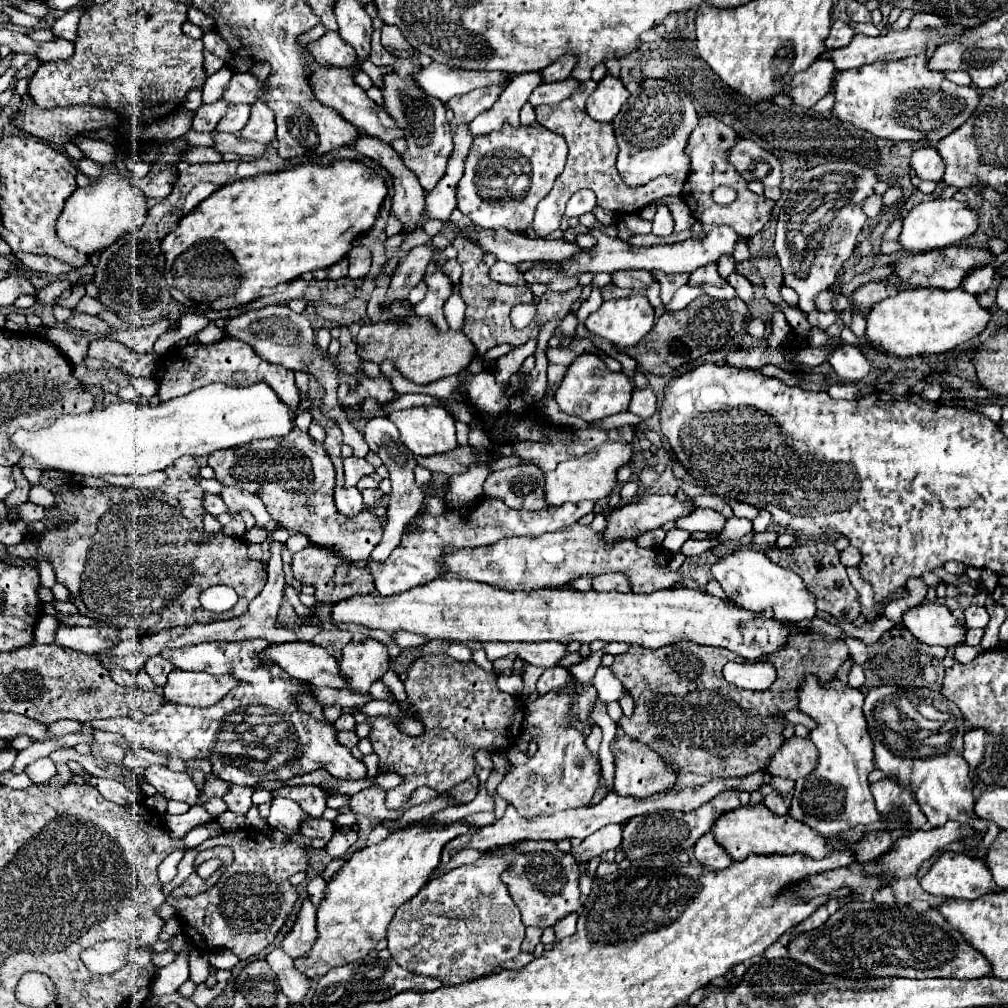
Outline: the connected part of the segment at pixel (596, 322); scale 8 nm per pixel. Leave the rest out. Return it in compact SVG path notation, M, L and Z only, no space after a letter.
M640 292L618 300L606 300L586 318L586 328L614 346L638 344L654 326L654 308Z

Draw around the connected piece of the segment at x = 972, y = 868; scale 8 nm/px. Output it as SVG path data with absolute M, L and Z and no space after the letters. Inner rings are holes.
M944 852L920 886L932 896L976 900L990 892L992 874L982 860L972 860L962 852Z

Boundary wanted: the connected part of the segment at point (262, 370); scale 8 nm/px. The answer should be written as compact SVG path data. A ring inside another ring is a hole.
M224 336L220 342L216 342L212 346L188 344L184 348L172 350L170 354L164 356L162 366L160 366L160 370L156 370L154 376L158 378L158 384L160 384L160 390L158 390L160 400L184 396L184 394L188 394L188 390L196 390L196 388L212 384L212 382L222 382L228 386L248 386L248 384L256 384L256 382L266 382L270 388L274 388L274 392L282 400L286 400L286 404L290 408L296 408L296 398L300 398L292 372L288 372L286 368L280 368L280 364L270 364L270 362L262 360L252 350L250 344L236 340L232 336Z

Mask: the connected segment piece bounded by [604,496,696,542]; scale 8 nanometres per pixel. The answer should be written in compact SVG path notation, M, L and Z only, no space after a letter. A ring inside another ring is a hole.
M642 496L608 514L604 536L608 542L636 538L638 530L648 532L668 520L688 516L694 510L696 504L692 498L678 500L676 496Z

